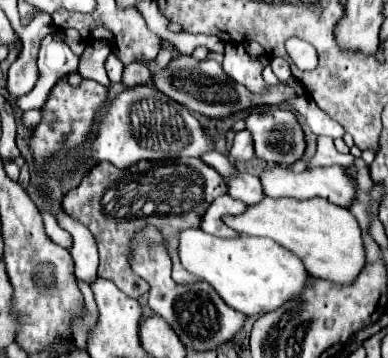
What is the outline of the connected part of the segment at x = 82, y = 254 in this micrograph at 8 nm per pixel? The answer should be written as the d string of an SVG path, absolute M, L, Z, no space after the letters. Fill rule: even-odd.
M61 208L55 210L55 218L59 226L67 230L73 238L73 246L69 252L75 262L75 276L79 280L85 280L87 284L93 282L93 278L97 276L97 264L99 264L97 244L93 240L93 234L89 232L89 228L85 228L85 224L81 224L75 218L69 218L67 212L63 212Z

